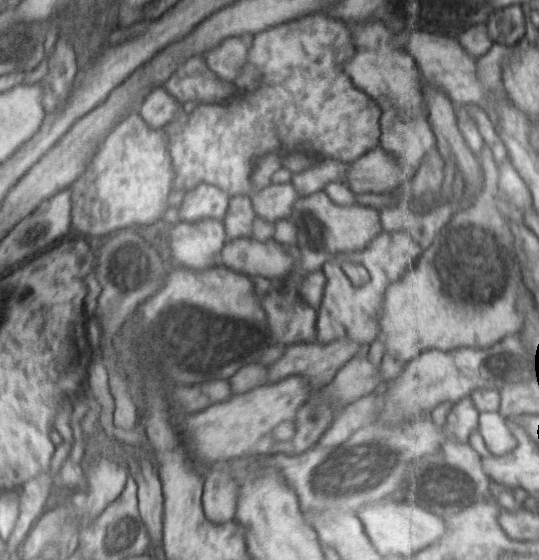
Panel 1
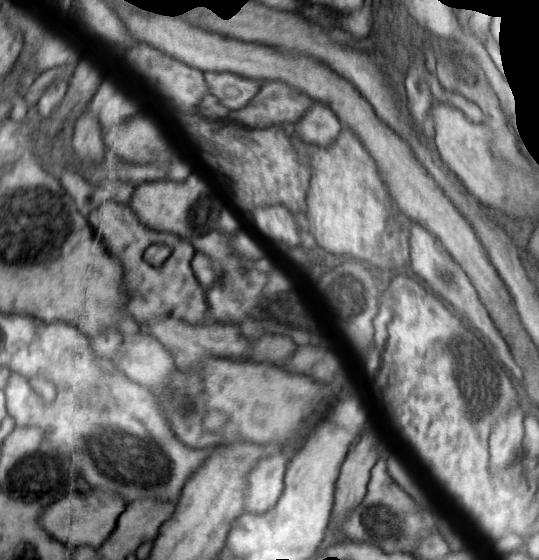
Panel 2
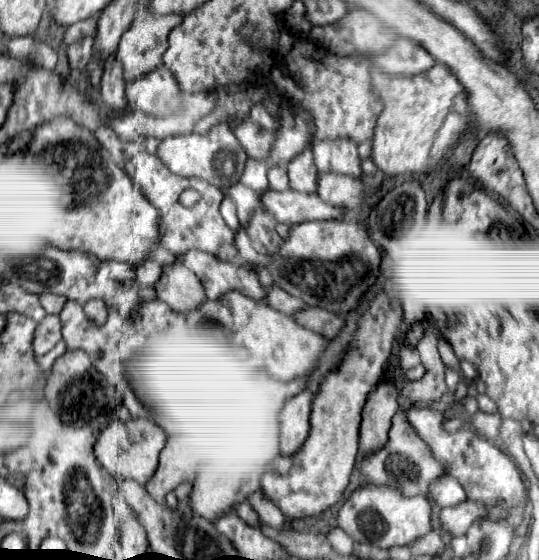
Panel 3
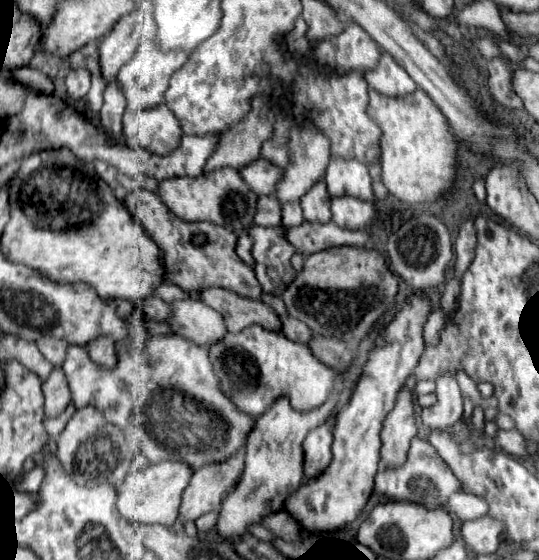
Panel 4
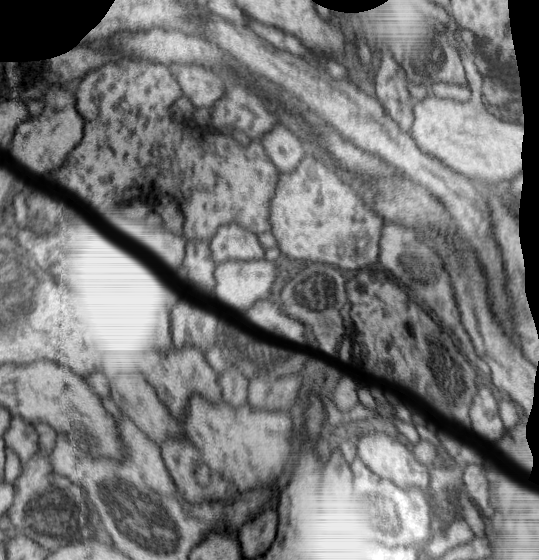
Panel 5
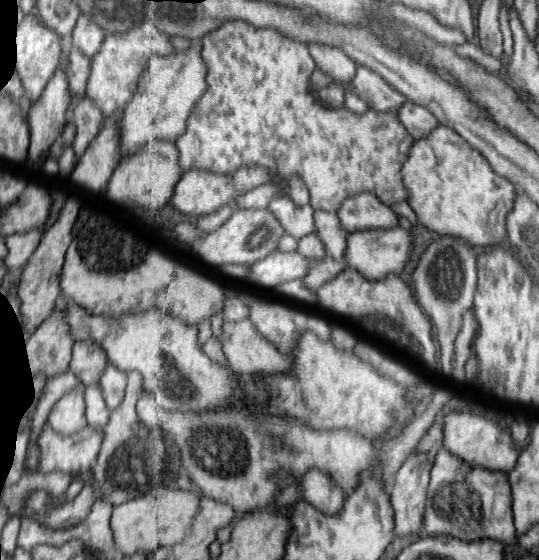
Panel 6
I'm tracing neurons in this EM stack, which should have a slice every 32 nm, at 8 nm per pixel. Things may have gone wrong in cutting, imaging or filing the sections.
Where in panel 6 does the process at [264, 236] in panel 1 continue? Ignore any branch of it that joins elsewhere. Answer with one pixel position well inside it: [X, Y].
[308, 245]

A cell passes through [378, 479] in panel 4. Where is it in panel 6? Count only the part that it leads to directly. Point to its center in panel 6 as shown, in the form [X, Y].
[476, 505]

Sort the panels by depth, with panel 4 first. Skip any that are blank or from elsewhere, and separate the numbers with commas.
4, 3, 2, 1, 5, 6

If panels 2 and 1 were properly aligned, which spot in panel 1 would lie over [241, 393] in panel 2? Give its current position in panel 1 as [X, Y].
[268, 409]

